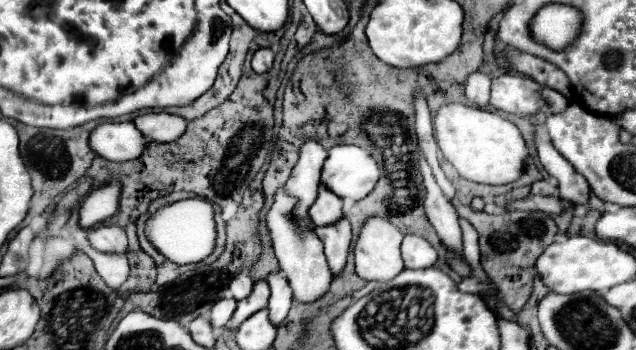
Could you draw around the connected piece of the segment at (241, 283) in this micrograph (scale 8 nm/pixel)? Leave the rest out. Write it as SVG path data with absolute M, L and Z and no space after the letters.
M236 274L232 280L230 280L230 292L232 292L232 296L236 298L236 300L242 300L242 298L246 298L250 292L252 292L252 284L254 284L254 280L250 278L250 276L246 276L246 274Z

